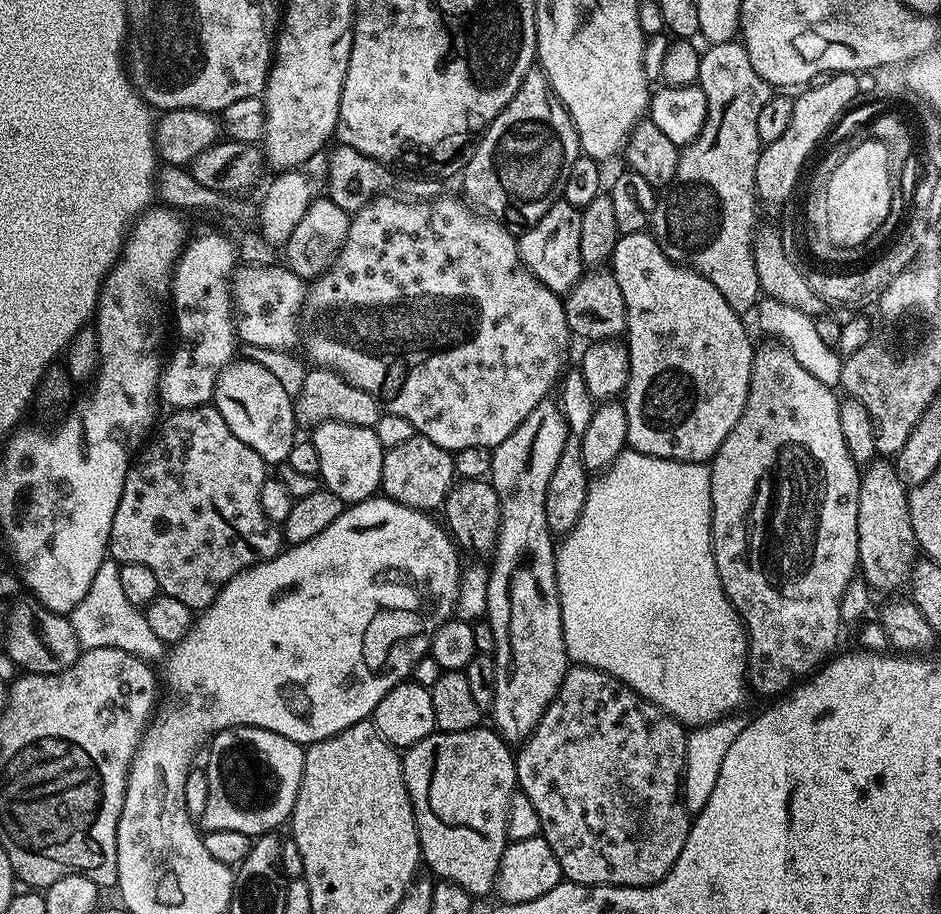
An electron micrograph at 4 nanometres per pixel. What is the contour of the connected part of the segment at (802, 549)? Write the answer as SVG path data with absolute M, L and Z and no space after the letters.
M783 346L764 348L752 357L750 390L742 418L726 434L726 442L717 450L710 461L712 470L712 549L718 578L724 587L726 598L734 606L748 634L748 661L746 663L746 684L749 689L761 692L768 698L776 698L787 693L797 682L811 677L837 651L836 639L840 636L842 621L840 607L842 596L846 594L848 583L858 572L858 494L860 493L861 469L850 458L846 450L846 438L842 438L842 426L838 422L840 400L833 389L824 385L803 369Z

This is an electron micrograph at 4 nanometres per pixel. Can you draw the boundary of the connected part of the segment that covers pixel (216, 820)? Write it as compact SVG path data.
M243 727L223 728L211 737L207 748L206 771L210 782L210 795L202 821L207 831L238 830L238 834L255 838L275 833L280 830L276 828L282 827L283 824L285 827L291 821L294 802L298 798L298 790L302 782L305 745L294 742L290 738L282 738L282 734L274 734L274 730Z

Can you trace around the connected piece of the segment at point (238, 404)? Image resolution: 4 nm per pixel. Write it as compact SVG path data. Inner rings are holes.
M245 358L230 364L217 380L214 407L226 418L226 426L262 457L265 465L280 466L287 461L298 439L294 397L286 394L278 379L264 366Z

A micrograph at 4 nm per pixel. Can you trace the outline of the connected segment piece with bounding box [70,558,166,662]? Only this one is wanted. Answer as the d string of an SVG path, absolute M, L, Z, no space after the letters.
M106 558L102 566L98 566L98 574L94 574L94 582L90 582L90 590L86 590L86 598L74 606L70 613L70 632L76 635L81 649L112 647L114 650L126 650L139 660L149 662L163 661L166 656L166 646L162 638L150 630L150 622L146 622L143 611L133 606L122 590L120 565L111 558Z

